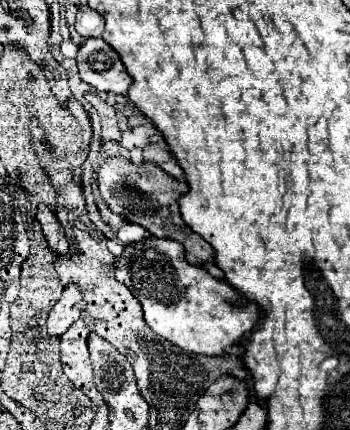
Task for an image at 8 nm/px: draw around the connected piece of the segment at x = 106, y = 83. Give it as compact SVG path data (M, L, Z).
M88 38L78 52L80 78L100 92L126 94L132 76L126 72L118 52L102 38Z

